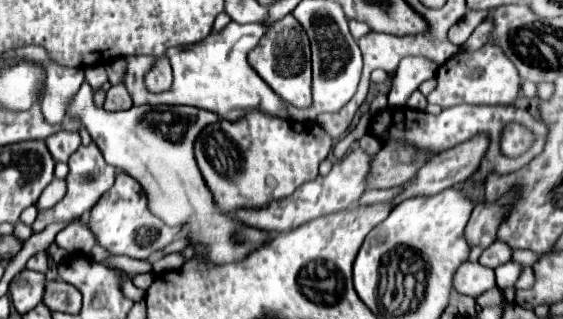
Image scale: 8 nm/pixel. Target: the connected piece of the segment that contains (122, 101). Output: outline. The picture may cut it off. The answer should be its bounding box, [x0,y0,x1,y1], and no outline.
[104,84,132,110]

